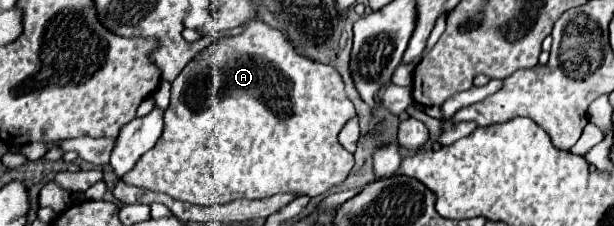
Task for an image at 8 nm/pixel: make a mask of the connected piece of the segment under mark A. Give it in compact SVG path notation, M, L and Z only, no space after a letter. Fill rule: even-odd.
M250 20L250 22L246 22L246 30L240 36L222 38L218 44L202 50L202 54L198 58L194 58L178 74L178 78L172 82L170 106L164 112L164 132L162 132L160 140L156 142L156 146L152 150L148 150L138 160L138 164L122 180L126 184L138 186L138 188L146 188L146 190L152 190L152 192L164 192L164 194L168 194L168 196L172 196L176 200L184 200L184 202L190 202L190 204L196 204L196 206L218 206L218 204L228 204L228 202L238 200L238 198L262 200L262 198L270 198L270 196L280 194L280 192L296 192L296 194L306 194L306 196L320 196L328 188L338 186L340 182L344 182L348 172L354 166L354 156L350 152L346 152L340 146L340 142L338 142L338 132L354 116L356 116L354 104L348 100L348 96L344 92L342 76L336 72L336 68L312 62L312 60L296 54L282 32L270 28L262 20Z

